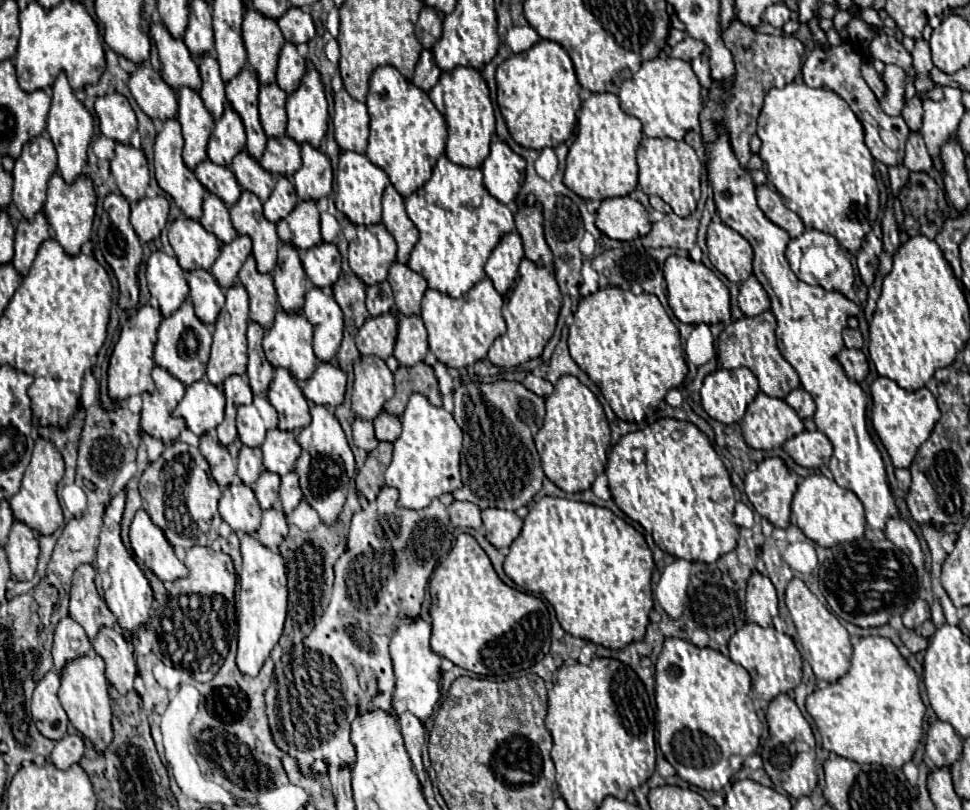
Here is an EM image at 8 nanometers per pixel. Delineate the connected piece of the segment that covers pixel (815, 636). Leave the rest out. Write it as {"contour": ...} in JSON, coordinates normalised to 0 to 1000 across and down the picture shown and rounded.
{"contour":[[[818,714],[811,721],[811,731],[809,731],[809,746],[815,756],[815,763],[820,768],[822,783],[826,788],[828,800],[834,805],[834,820],[842,835],[842,840],[848,842],[861,842],[863,837],[867,837],[869,832],[873,832],[875,822],[877,822],[877,790],[875,790],[875,780],[871,778],[871,773],[863,765],[861,758],[857,758],[846,743],[844,738],[830,723],[828,716]]]}

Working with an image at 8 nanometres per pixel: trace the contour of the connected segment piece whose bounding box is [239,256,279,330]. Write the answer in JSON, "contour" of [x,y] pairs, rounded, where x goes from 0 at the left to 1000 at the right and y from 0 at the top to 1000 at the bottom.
{"contour":[[[261,316],[255,319],[246,336],[246,348],[257,363],[257,395],[265,398],[271,407],[277,407],[281,400],[281,388],[286,388],[286,360],[281,353],[279,338],[265,336]]]}

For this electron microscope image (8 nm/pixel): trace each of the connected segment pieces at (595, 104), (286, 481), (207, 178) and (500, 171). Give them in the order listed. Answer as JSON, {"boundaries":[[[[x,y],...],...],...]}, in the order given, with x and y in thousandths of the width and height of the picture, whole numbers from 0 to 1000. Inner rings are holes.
{"boundaries":[[[[609,116],[599,128],[595,148],[595,168],[585,190],[582,230],[603,247],[624,247],[632,242],[651,240],[657,232],[655,188],[663,170],[661,151],[640,136],[634,116]]],[[[298,583],[296,588],[290,590],[290,625],[292,625],[292,632],[298,637],[306,622],[310,620],[312,610],[310,610],[310,602],[308,602],[308,590],[304,583]]],[[[211,198],[201,207],[201,217],[209,232],[213,232],[218,240],[224,240],[234,254],[240,254],[240,249],[244,249],[248,242],[248,230],[244,227],[240,212],[232,205]]],[[[508,173],[506,188],[496,202],[496,210],[504,240],[519,252],[527,252],[535,240],[537,222],[541,222],[541,198],[531,190],[523,175]]]]}

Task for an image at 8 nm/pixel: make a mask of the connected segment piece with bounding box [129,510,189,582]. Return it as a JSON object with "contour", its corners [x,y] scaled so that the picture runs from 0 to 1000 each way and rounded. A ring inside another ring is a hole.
{"contour":[[[149,630],[139,635],[133,652],[133,667],[139,686],[145,689],[166,719],[180,719],[195,709],[191,696],[182,691],[178,674],[174,674],[166,652],[158,649]]]}

